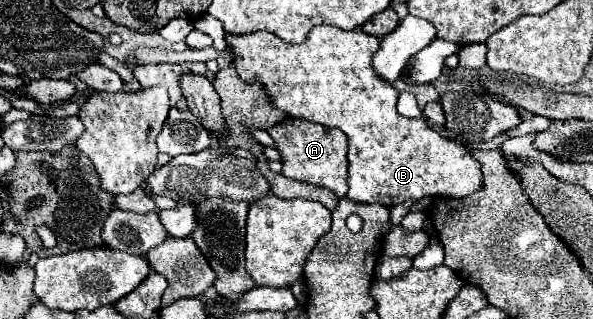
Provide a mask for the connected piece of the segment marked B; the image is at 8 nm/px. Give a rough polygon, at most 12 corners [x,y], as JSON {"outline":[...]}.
{"outline":[[225,35],[239,77],[349,137],[351,201],[483,187],[471,153],[397,113],[379,41]]}

